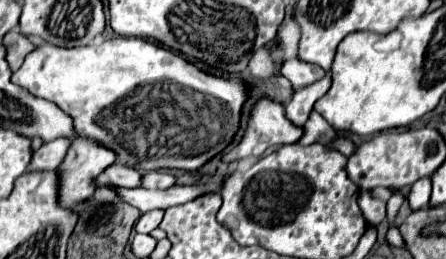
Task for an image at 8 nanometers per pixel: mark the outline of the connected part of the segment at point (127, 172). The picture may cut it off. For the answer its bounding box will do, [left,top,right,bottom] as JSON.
[104,165,142,187]

